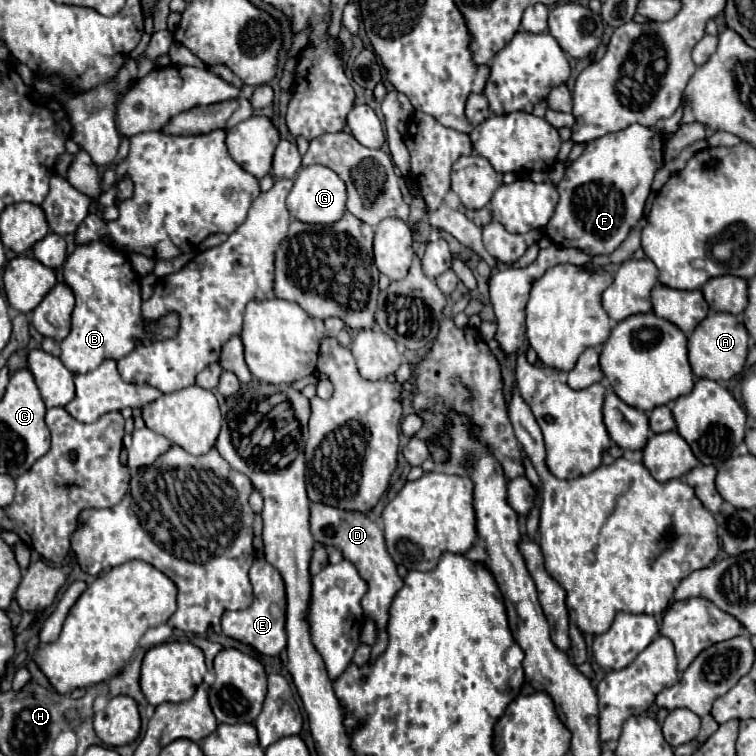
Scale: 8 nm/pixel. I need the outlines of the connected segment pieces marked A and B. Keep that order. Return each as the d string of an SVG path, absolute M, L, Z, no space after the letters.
M709 313L699 327L689 337L689 363L697 377L707 377L715 381L729 381L739 375L747 359L749 333L741 321L731 313Z
M89 243L89 245L79 245L75 247L75 251L69 255L69 259L65 261L63 267L63 275L65 275L65 283L73 289L75 293L75 311L73 311L73 325L69 335L61 341L61 361L63 365L71 371L71 373L87 373L93 371L95 367L99 367L101 361L105 359L121 359L125 355L129 355L137 343L147 343L145 335L149 331L155 331L155 339L171 339L177 335L179 331L179 315L177 313L169 313L157 321L147 321L141 315L141 295L139 295L139 275L133 271L131 261L111 249L105 243Z

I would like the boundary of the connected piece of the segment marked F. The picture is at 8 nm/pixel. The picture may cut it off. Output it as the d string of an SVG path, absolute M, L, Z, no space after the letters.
M631 125L623 131L603 135L595 141L591 141L581 157L565 171L563 181L557 185L559 191L559 205L555 209L555 215L545 227L547 237L561 245L561 247L575 247L581 249L587 255L611 255L629 235L631 227L637 225L637 221L643 215L645 201L651 193L651 183L655 173L663 167L663 139L657 131L643 127L643 125Z

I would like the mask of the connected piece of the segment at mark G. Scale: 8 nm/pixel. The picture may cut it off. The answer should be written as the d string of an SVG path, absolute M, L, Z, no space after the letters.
M325 165L301 167L295 175L293 189L287 195L287 209L291 217L303 223L313 223L313 225L329 225L329 223L339 221L347 211L345 203L347 203L345 183L339 179L339 175L333 169Z

